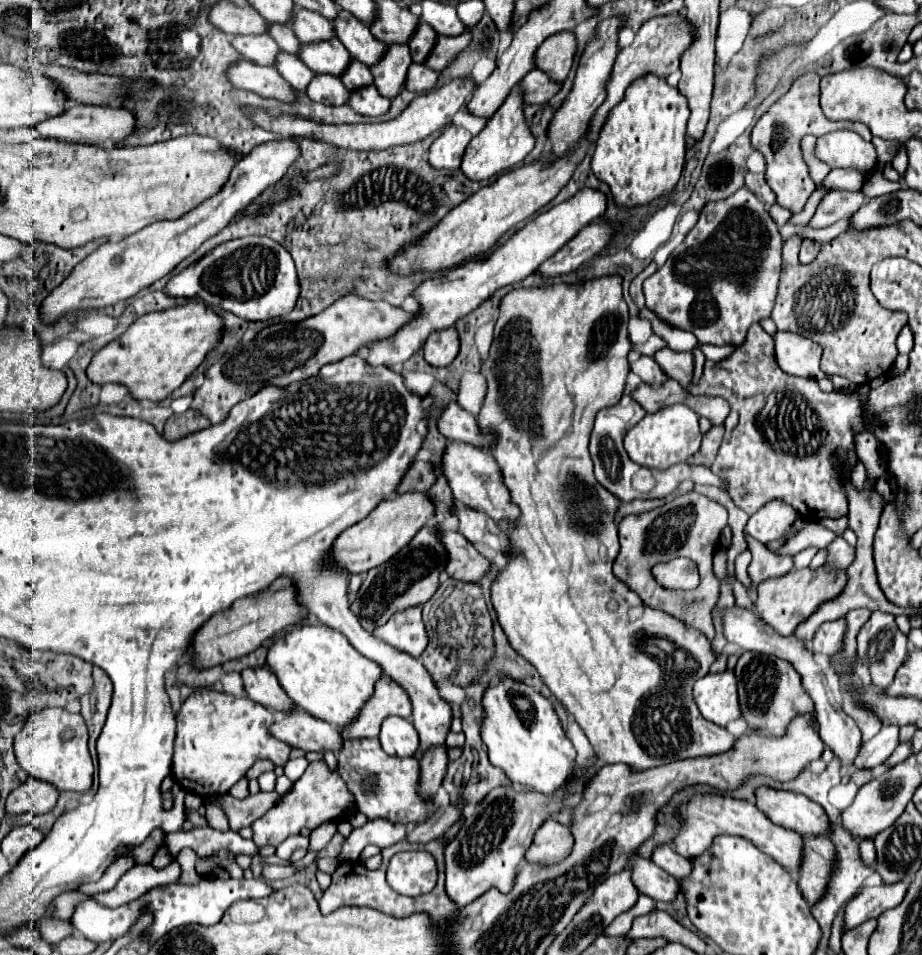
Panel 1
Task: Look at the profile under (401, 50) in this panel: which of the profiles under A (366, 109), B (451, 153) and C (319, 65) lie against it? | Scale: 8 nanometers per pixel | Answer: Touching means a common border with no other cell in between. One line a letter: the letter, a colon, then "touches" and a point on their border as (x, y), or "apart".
A: touches (379, 92)
B: apart
C: apart

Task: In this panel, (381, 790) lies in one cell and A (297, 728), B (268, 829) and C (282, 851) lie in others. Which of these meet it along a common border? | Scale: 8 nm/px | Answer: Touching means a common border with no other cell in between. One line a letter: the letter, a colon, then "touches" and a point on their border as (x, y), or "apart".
A: touches (342, 747)
B: touches (346, 785)
C: apart

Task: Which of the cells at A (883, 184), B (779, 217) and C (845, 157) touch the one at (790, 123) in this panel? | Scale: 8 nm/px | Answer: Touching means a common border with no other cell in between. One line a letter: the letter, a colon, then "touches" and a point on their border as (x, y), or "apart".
A: apart
B: touches (784, 207)
C: touches (846, 129)

